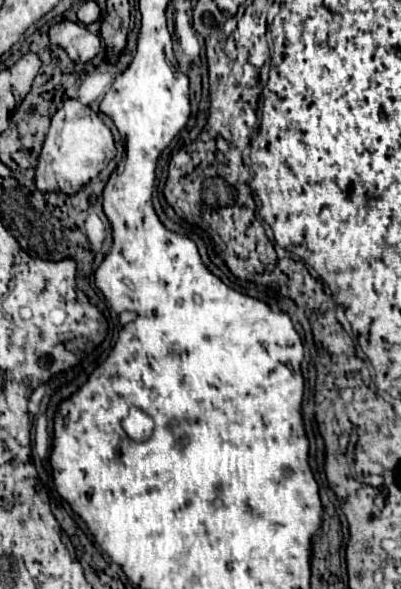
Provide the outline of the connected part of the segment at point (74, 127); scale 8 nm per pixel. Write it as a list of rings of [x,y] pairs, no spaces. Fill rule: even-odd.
[[[67,100],[51,118],[51,128],[45,136],[39,164],[35,168],[35,184],[43,192],[61,192],[73,196],[83,190],[113,158],[115,144],[111,130],[91,108],[85,108],[77,100]]]

